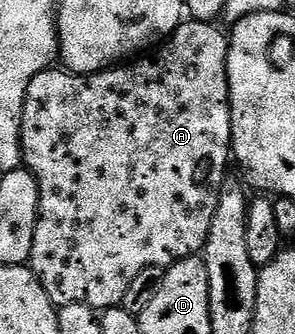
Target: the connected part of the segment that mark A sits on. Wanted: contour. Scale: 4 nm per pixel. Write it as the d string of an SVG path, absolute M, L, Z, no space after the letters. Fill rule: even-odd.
M184 20L172 32L170 38L166 39L165 44L138 60L116 64L108 69L98 70L96 74L72 74L63 68L48 68L33 76L21 116L23 166L35 177L39 189L39 219L33 232L33 252L29 265L41 288L45 288L49 300L54 302L56 307L85 304L96 312L118 307L129 288L129 283L140 272L145 272L145 268L172 266L182 258L198 255L206 246L209 224L213 224L213 216L217 212L219 191L223 189L224 181L228 177L227 158L229 162L232 157L231 93L227 79L229 38L217 27L218 25L209 22Z

